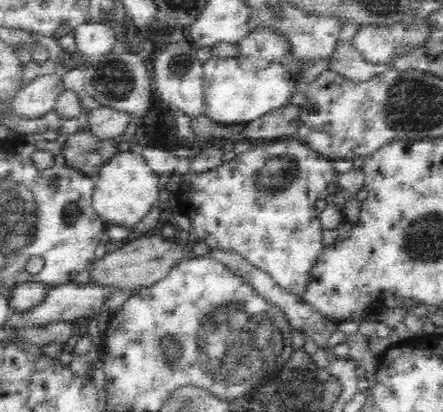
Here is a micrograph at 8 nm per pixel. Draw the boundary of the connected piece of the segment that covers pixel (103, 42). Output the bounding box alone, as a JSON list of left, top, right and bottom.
[71,20,115,57]

